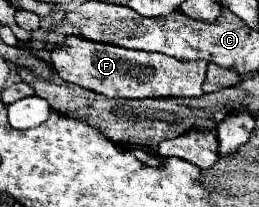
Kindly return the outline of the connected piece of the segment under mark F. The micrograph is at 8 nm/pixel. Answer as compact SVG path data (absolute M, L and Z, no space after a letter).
M67 35L63 45L55 45L51 51L51 59L61 79L103 93L107 97L127 99L199 97L203 93L201 83L209 65L205 61L181 61L163 53L125 49L111 43L91 41L79 35Z

